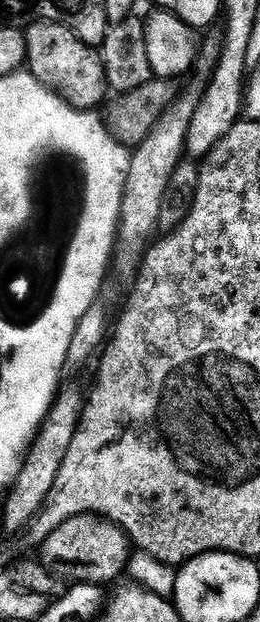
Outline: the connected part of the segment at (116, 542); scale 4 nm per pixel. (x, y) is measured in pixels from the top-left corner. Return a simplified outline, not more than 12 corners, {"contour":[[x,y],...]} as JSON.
{"contour":[[89,513],[65,519],[41,565],[106,586],[133,556],[126,533]]}

